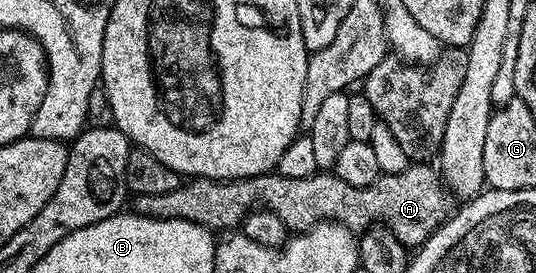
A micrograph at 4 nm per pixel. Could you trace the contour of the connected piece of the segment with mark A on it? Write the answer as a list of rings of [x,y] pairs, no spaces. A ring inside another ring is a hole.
[[[425,161],[410,162],[403,173],[380,174],[377,180],[366,187],[347,185],[335,173],[313,173],[317,175],[297,175],[292,179],[289,175],[257,175],[254,179],[199,179],[190,178],[179,189],[171,189],[171,193],[155,193],[154,195],[138,195],[132,200],[132,210],[139,215],[152,219],[182,219],[198,223],[214,233],[229,233],[240,228],[249,212],[260,205],[264,210],[274,211],[283,221],[283,225],[293,233],[310,231],[316,223],[341,223],[354,233],[364,232],[365,228],[384,225],[399,237],[406,249],[416,249],[433,236],[434,231],[442,226],[441,222],[449,215],[450,192],[447,190],[441,172],[436,166]]]

